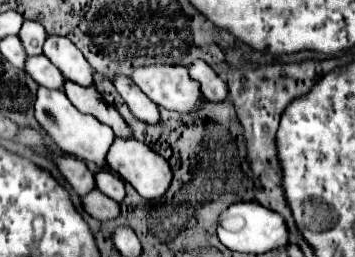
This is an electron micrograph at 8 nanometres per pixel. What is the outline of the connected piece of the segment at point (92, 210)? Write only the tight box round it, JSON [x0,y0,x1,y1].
[81,189,119,221]

